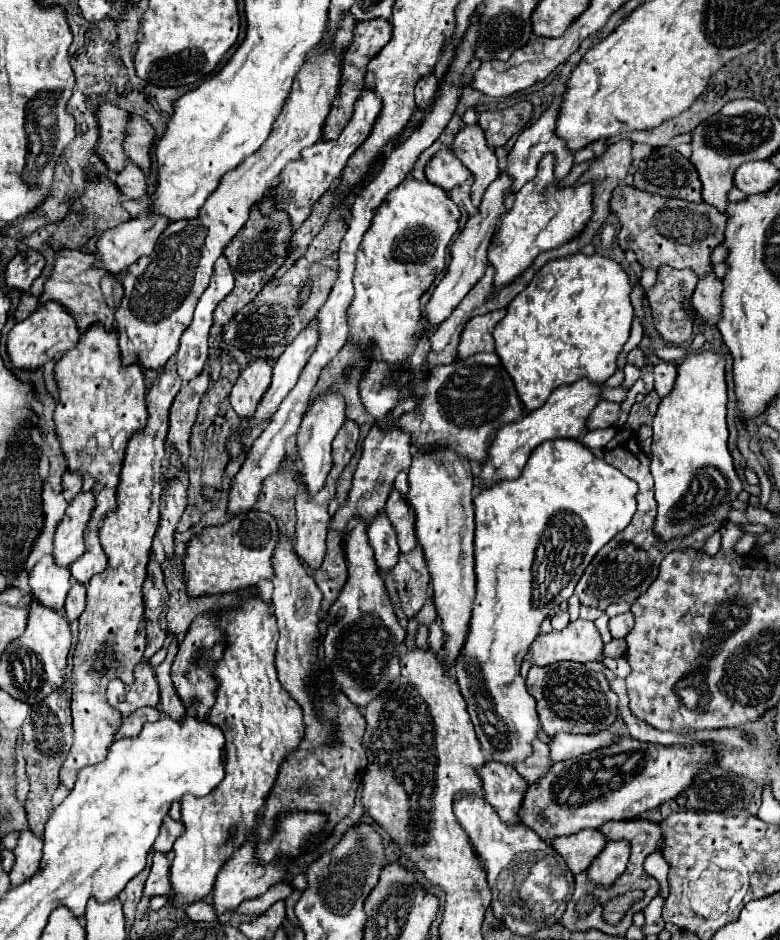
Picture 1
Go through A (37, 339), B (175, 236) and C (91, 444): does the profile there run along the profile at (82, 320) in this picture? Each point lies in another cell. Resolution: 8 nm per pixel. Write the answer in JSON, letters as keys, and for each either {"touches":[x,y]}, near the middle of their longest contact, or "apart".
{"A":{"touches":[67,312]},"B":{"touches":[120,300]},"C":{"touches":[98,323]}}

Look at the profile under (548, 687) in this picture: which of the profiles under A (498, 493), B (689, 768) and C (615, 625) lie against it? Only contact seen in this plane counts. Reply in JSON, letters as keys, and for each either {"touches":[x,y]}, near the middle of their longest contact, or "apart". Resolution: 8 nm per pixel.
{"A":{"touches":[535,704]},"B":{"touches":[580,733]},"C":"apart"}

